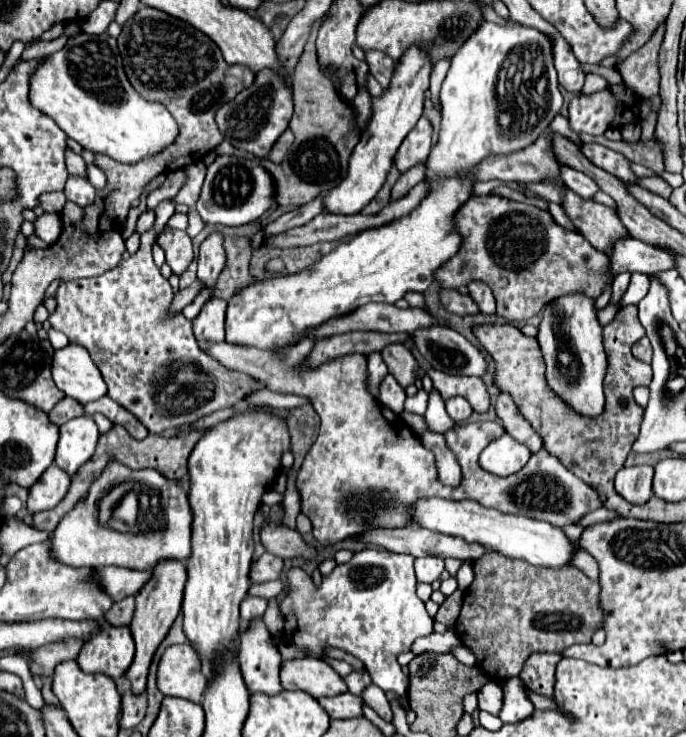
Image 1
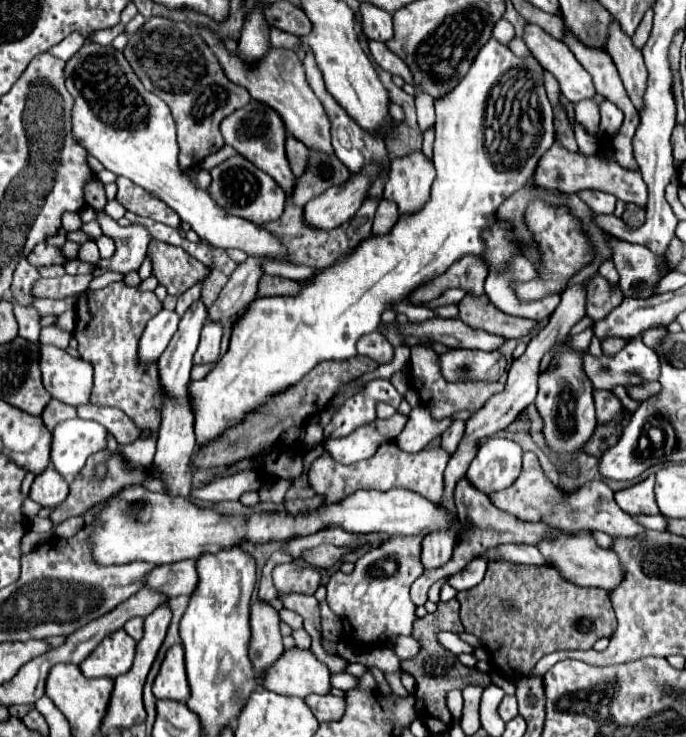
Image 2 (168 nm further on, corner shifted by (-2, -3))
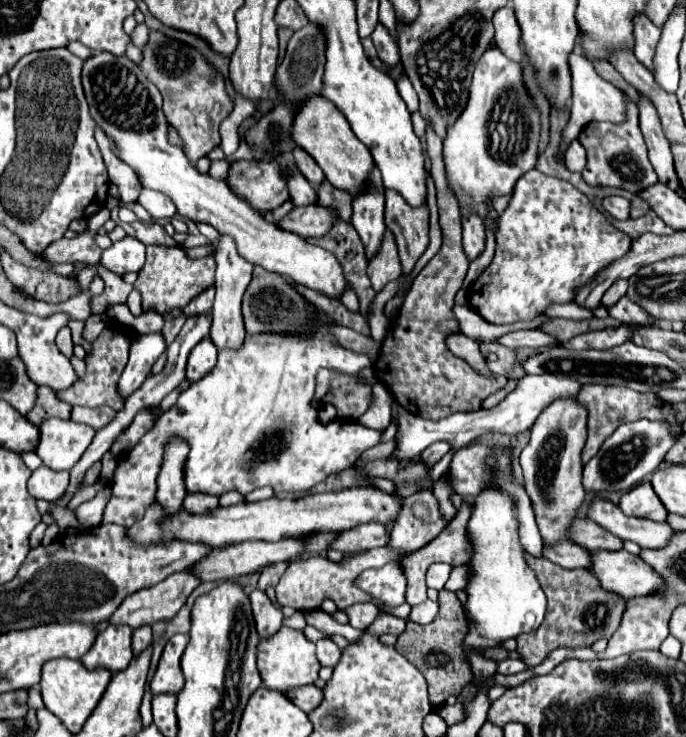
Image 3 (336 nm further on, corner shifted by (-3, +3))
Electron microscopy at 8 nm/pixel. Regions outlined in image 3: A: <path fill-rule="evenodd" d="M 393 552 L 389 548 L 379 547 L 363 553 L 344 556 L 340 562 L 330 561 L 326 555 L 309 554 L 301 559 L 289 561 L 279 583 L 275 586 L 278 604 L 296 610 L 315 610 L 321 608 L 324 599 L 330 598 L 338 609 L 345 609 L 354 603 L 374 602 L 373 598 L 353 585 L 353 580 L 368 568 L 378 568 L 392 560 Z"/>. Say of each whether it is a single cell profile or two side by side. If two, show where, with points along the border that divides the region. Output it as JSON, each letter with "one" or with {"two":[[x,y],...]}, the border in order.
{"A":"one"}

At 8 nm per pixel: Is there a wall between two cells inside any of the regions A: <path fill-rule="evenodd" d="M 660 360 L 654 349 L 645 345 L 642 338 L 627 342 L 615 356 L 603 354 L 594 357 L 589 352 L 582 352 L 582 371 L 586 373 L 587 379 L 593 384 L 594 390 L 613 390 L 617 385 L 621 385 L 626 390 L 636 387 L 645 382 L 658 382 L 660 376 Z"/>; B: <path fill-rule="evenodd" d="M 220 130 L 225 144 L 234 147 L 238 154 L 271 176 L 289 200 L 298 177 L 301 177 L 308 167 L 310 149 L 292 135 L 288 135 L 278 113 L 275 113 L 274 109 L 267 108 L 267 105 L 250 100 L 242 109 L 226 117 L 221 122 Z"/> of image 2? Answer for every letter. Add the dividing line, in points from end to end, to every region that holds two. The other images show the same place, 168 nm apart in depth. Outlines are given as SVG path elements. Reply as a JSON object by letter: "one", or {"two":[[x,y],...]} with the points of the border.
{"A":"one","B":{"two":[[288,135],[284,144],[286,159],[291,171],[297,178]]}}

